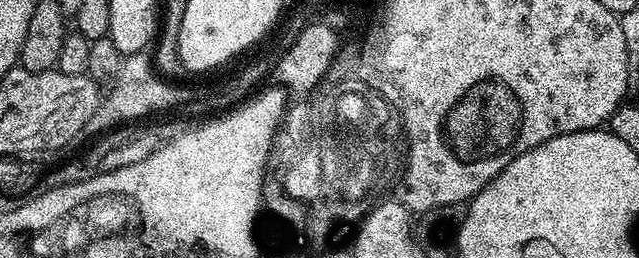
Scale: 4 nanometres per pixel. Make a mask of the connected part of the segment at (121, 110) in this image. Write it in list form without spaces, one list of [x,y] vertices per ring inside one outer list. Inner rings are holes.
[[[147,52],[125,56],[119,67],[118,77],[107,90],[94,117],[90,117],[90,121],[86,121],[86,125],[80,131],[79,138],[91,140],[96,137],[91,137],[91,135],[96,135],[99,131],[114,126],[115,123],[128,123],[131,119],[140,119],[143,115],[154,114],[155,111],[166,111],[195,99],[196,93],[192,88],[170,83],[172,82],[157,73],[153,60]]]

